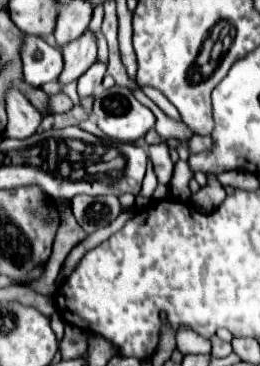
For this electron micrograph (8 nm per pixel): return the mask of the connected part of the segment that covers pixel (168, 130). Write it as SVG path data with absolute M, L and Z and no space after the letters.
M133 89L133 95L141 101L141 103L145 103L147 107L151 107L153 109L153 113L155 113L155 117L157 117L157 123L155 123L155 129L159 131L159 135L163 137L163 139L169 139L169 137L175 137L175 139L179 139L179 141L189 141L195 133L191 131L191 129L187 129L187 125L183 123L183 121L177 121L177 119L171 119L171 117L167 117L151 99L147 99L145 97L145 93L141 91L141 89Z

